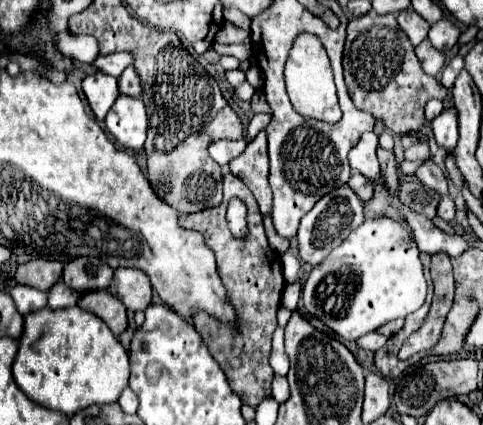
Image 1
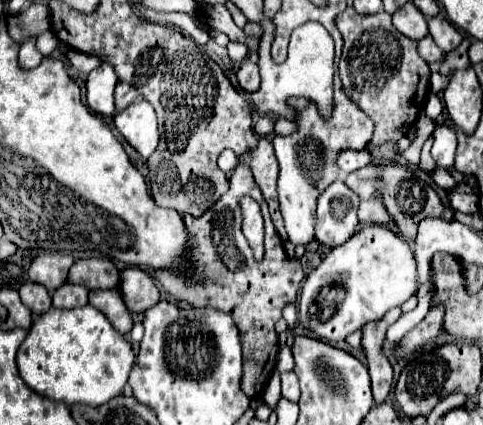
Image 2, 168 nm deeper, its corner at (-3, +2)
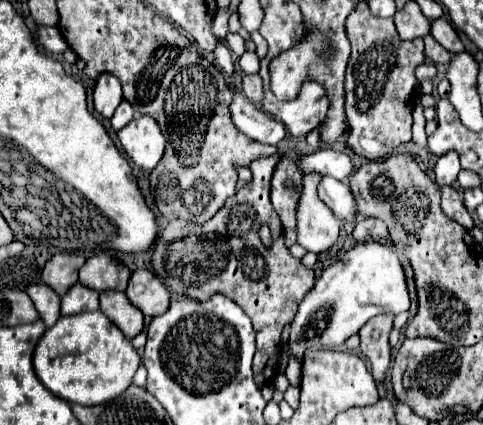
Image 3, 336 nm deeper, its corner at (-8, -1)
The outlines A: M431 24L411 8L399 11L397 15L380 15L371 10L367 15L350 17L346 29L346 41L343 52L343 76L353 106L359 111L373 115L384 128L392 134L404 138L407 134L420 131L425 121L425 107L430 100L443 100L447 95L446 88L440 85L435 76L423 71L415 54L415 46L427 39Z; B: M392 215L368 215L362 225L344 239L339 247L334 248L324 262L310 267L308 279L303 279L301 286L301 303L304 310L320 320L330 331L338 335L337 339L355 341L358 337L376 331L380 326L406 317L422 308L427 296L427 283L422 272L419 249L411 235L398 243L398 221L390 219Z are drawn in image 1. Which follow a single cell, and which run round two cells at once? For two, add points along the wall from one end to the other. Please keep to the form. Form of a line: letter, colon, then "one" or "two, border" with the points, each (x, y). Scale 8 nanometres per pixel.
A: two, border (396, 15), (397, 25), (414, 46)
B: one

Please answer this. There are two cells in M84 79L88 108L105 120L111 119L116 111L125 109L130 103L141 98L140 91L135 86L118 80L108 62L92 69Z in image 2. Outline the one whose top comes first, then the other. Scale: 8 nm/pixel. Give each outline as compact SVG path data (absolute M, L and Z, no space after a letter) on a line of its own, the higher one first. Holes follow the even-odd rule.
M104 62L96 69L92 69L84 79L88 108L105 120L111 119L116 114L114 95L118 83L117 74L112 65Z
M118 80L114 95L116 111L125 109L130 103L140 100L140 98L140 91L135 86L126 81Z

